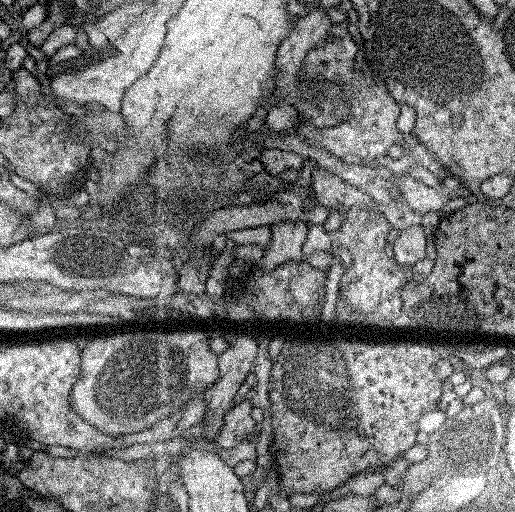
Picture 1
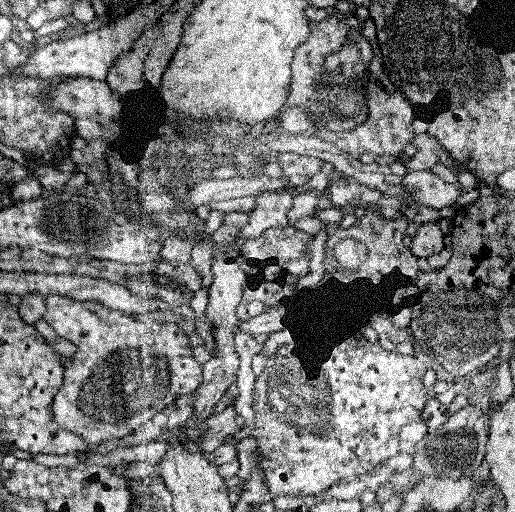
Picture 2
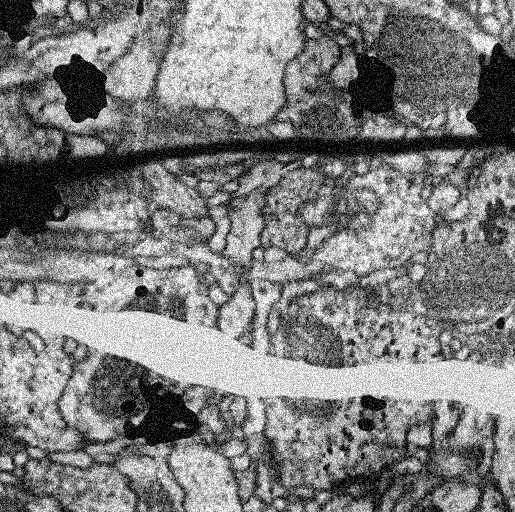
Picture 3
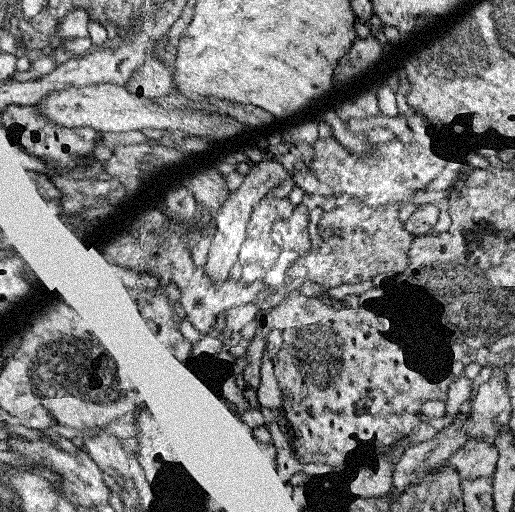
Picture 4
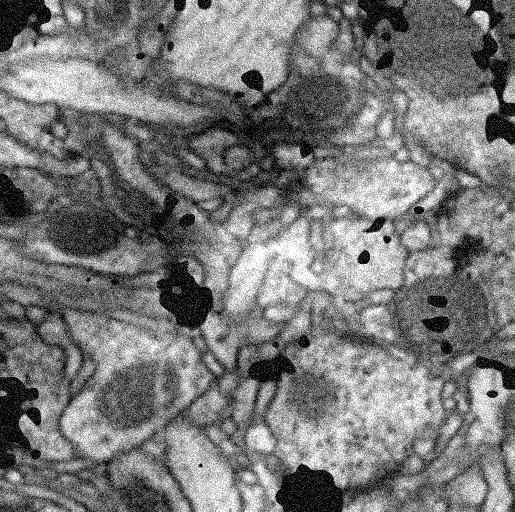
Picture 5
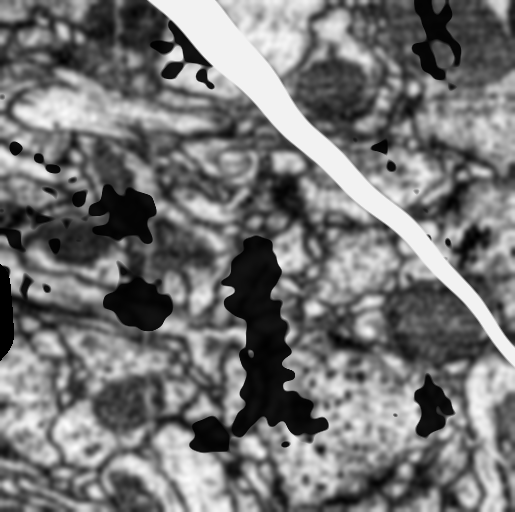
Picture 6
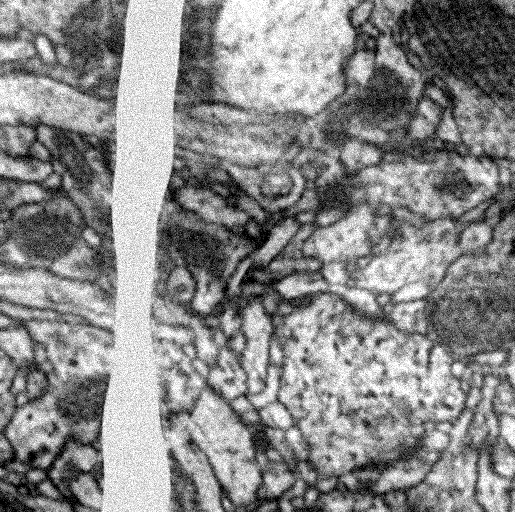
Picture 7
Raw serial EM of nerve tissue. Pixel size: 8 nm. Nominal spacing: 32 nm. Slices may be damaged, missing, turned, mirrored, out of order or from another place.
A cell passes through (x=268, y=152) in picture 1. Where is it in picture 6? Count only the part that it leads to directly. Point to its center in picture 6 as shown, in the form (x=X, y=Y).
(x=284, y=162)

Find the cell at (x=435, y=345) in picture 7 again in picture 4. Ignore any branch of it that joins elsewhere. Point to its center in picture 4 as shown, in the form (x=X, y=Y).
(x=368, y=366)

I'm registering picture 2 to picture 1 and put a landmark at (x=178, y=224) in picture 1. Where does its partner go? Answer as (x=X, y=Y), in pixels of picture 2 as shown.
(x=163, y=194)

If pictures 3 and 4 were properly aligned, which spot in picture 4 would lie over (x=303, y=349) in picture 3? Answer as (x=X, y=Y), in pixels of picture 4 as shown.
(x=307, y=352)

